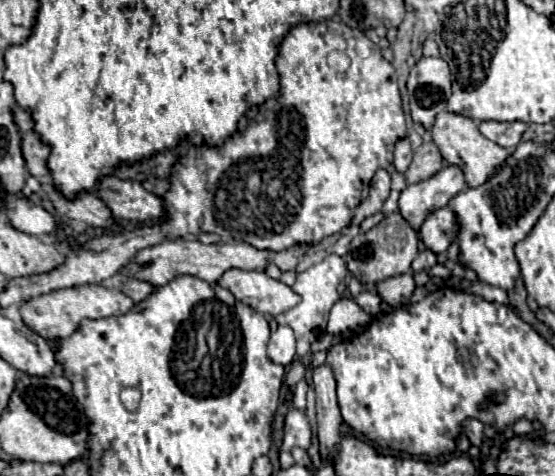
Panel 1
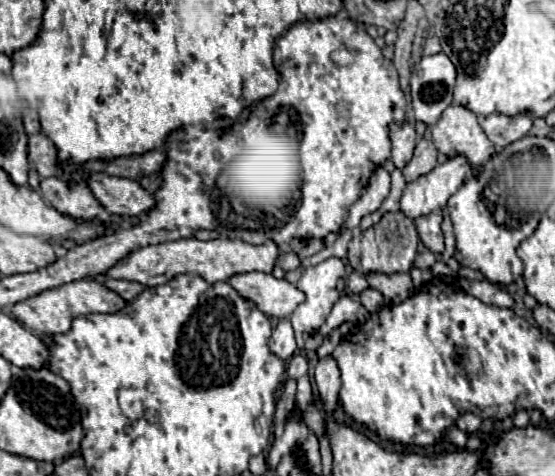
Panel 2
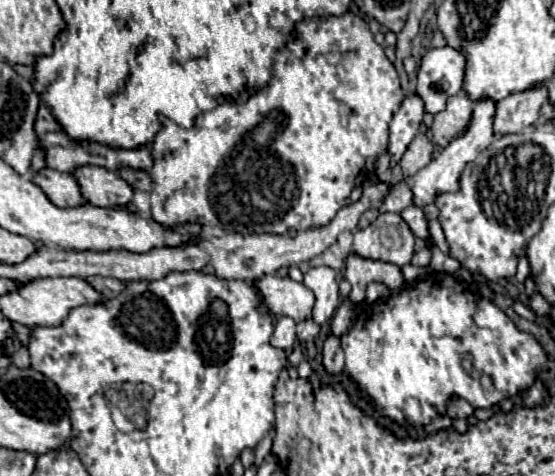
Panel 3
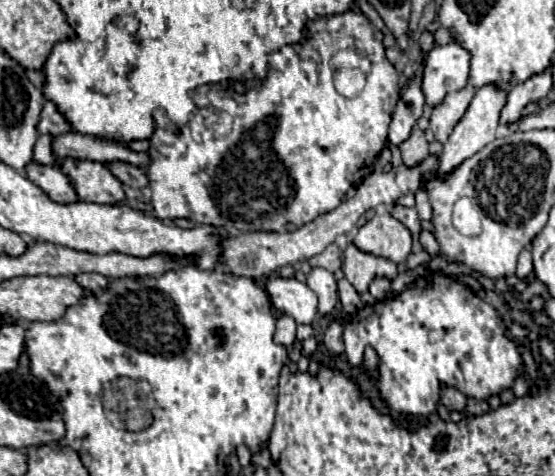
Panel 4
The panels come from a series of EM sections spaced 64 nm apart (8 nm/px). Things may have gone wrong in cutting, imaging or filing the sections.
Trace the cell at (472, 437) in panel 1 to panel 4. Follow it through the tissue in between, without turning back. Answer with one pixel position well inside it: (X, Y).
(454, 400)

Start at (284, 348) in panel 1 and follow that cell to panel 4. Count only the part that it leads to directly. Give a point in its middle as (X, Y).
(285, 335)

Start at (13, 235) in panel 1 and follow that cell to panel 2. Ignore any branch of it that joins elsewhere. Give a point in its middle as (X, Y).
(11, 254)

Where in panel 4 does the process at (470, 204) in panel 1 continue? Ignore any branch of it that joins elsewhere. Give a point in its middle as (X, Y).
(514, 181)

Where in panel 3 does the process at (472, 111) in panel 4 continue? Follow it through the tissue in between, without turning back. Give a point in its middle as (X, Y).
(442, 176)

